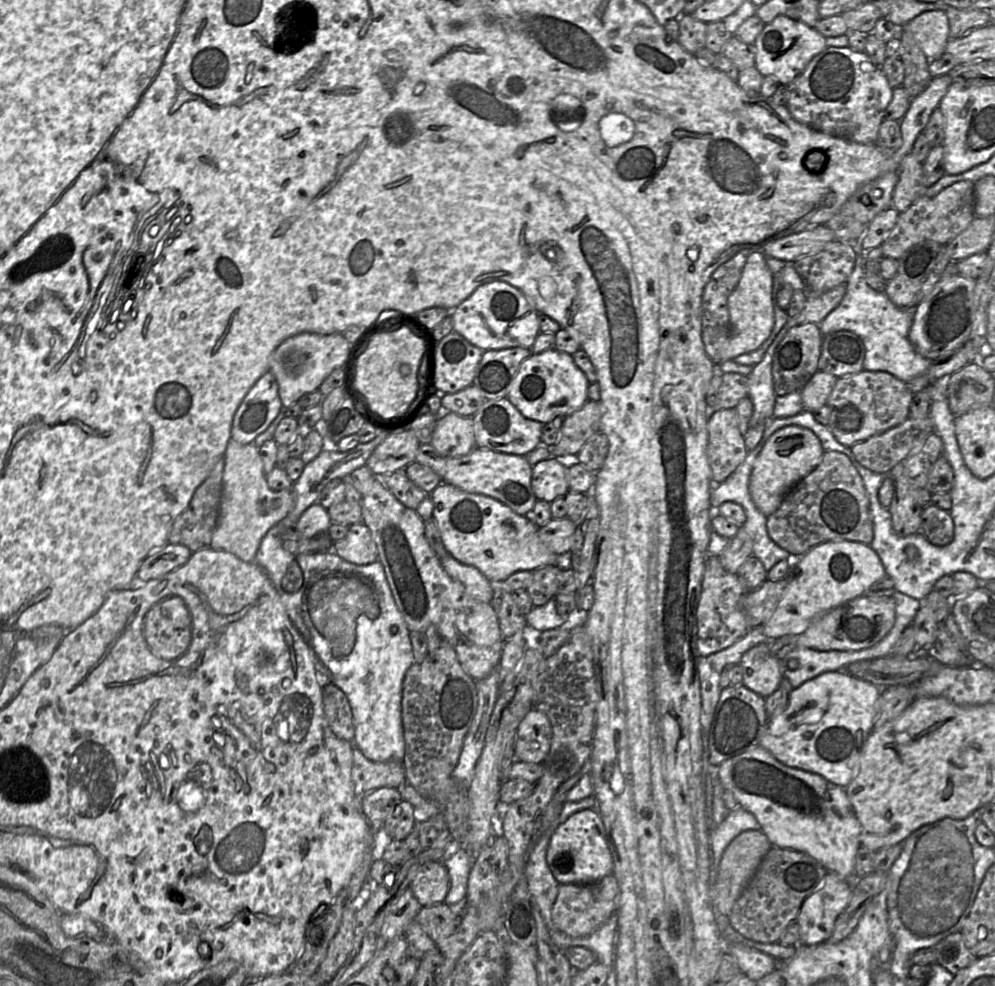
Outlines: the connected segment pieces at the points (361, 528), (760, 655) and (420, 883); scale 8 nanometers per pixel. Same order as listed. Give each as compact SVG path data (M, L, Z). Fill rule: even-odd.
M364 523L351 525L347 535L333 543L332 551L355 565L367 565L378 561L376 544Z
M765 641L749 649L741 658L742 685L756 694L767 697L783 678L781 660L770 652L770 642Z
M443 861L420 866L409 886L422 907L444 903L449 887L449 875Z

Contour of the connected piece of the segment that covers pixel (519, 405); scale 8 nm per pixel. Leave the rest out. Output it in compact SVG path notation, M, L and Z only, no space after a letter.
M548 349L532 353L521 363L507 398L524 417L546 424L558 416L566 417L579 410L589 400L589 384L587 376L575 364L571 354Z

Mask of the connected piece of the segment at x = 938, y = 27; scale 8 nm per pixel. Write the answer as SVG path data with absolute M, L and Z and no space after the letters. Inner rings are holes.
M946 11L923 12L902 27L915 40L929 60L939 59L946 52L949 37L949 20Z

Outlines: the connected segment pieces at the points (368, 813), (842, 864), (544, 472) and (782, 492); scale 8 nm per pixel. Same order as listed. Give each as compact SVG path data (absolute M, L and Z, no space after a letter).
M392 787L378 788L363 798L360 809L372 833L382 829L387 818L402 801L401 792Z
M760 745L723 761L718 774L724 790L729 790L738 805L755 816L772 846L803 851L815 858L828 872L846 880L852 878L855 857L861 846L861 826L845 788L819 774L784 765Z
M555 457L542 460L532 467L531 486L537 499L549 503L569 491L567 467Z
M786 426L772 434L756 458L750 475L749 492L756 508L766 517L780 506L784 496L821 462L824 449L818 437L801 426Z

